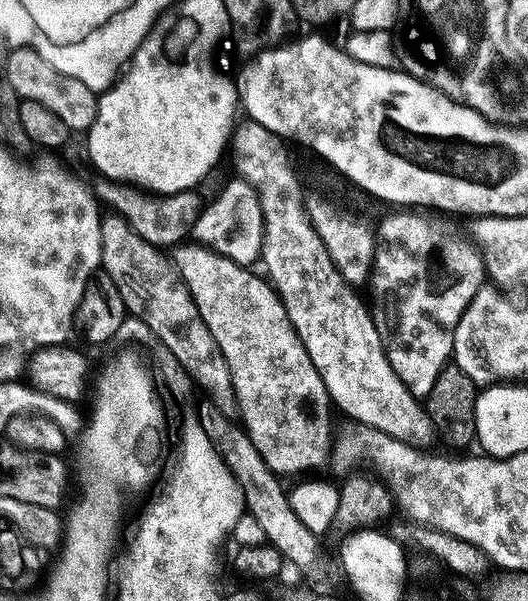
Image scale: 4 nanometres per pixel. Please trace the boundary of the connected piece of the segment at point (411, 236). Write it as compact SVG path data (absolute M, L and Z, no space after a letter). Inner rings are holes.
M395 210L392 216L384 218L380 224L377 224L377 243L375 245L375 266L371 270L370 285L375 290L375 296L379 299L379 312L383 315L381 318L381 328L385 333L383 336L383 347L387 349L387 357L393 366L393 370L397 374L397 378L401 378L401 382L415 397L426 398L429 390L433 390L433 382L437 382L437 374L441 374L441 370L452 359L451 351L453 350L453 334L457 322L461 318L461 314L469 306L469 302L473 298L473 294L477 294L477 290L483 287L485 283L485 265L483 262L483 253L470 239L468 241L453 225L450 219L440 218L435 214L424 214L419 210Z

